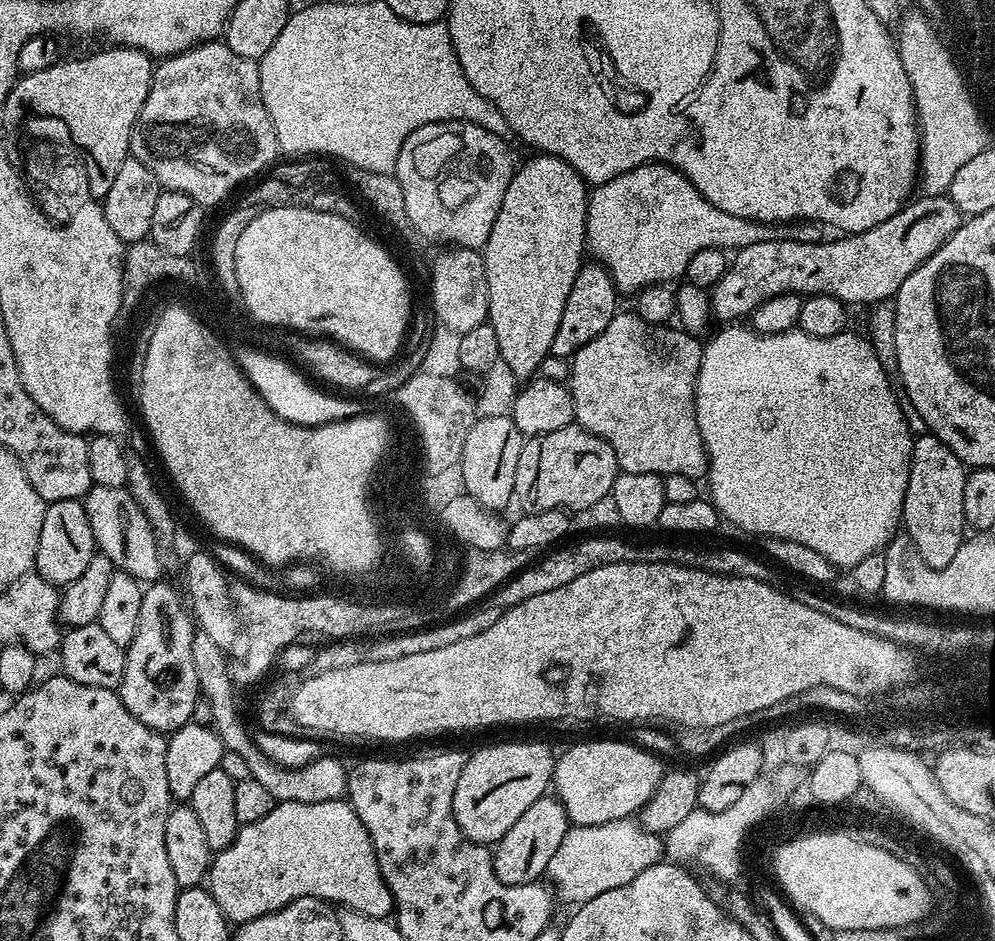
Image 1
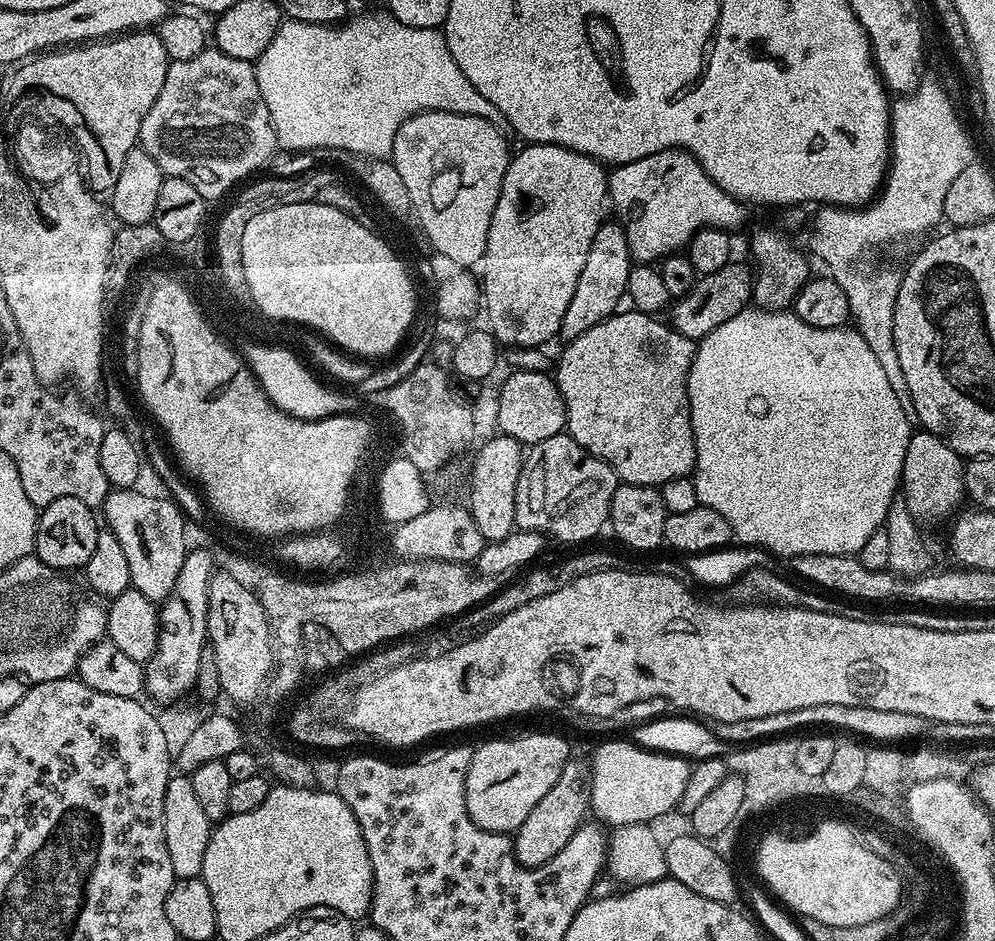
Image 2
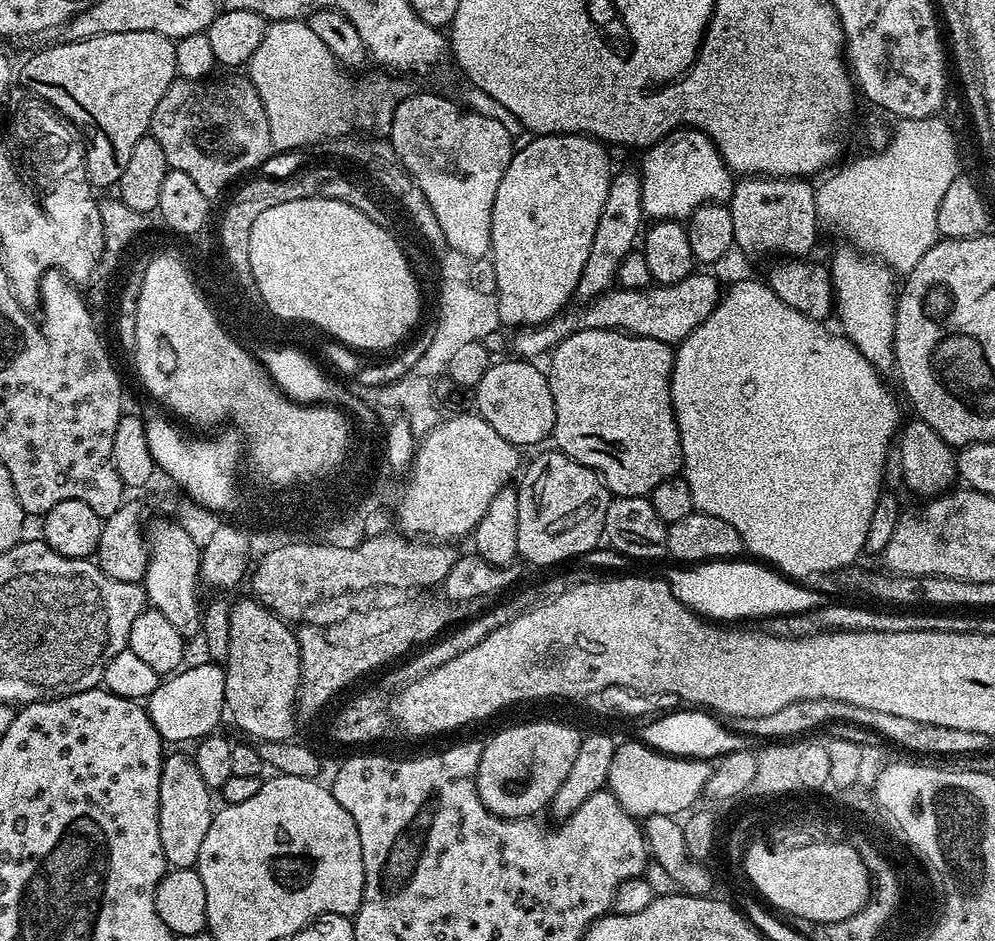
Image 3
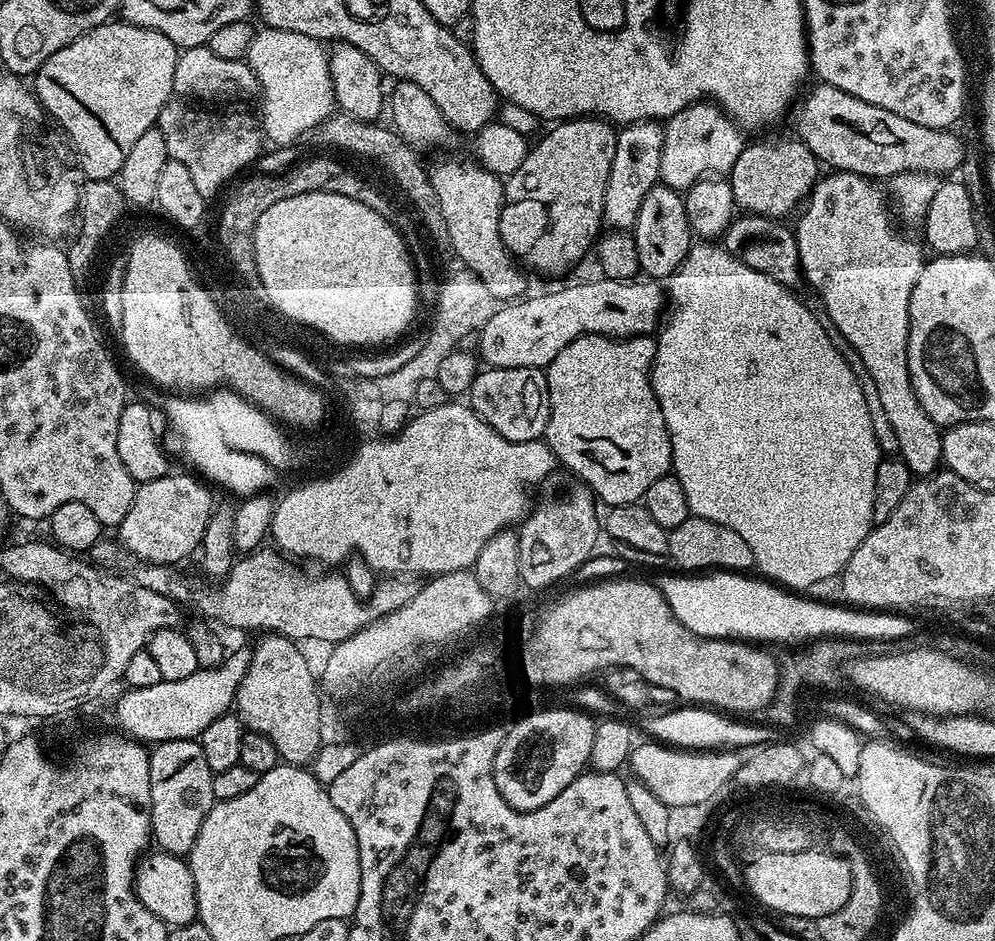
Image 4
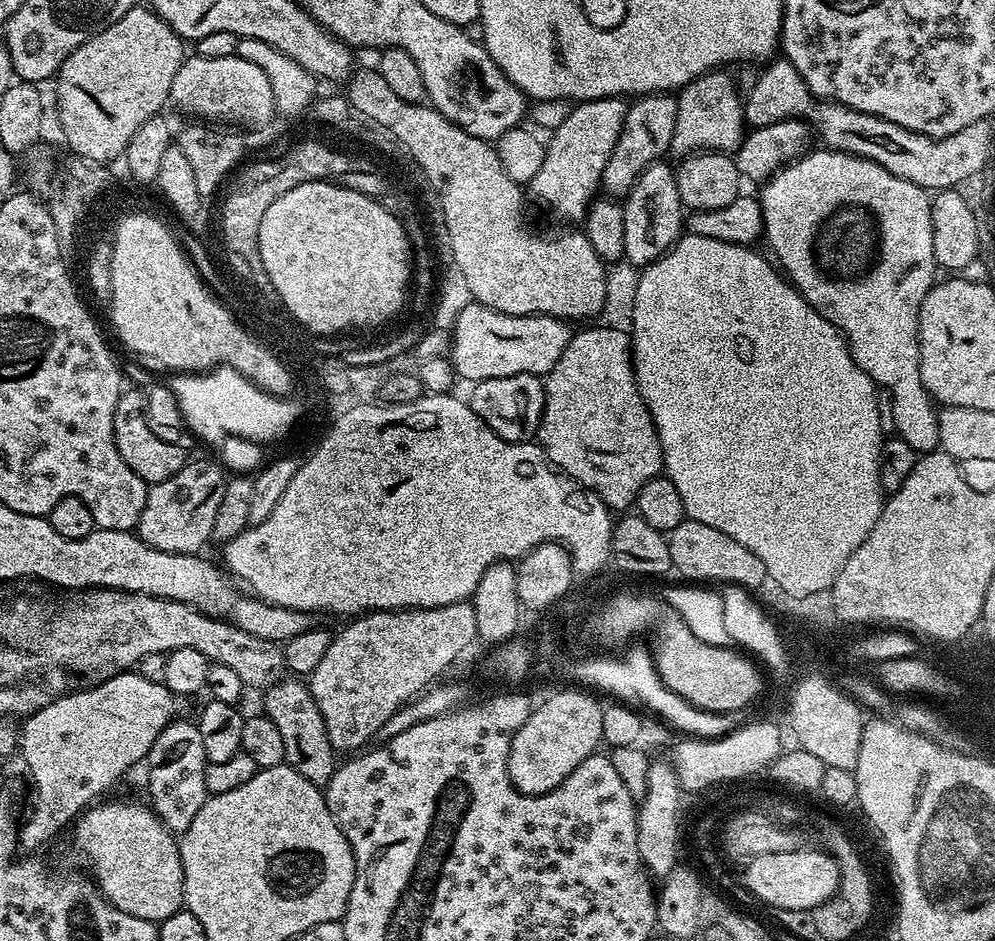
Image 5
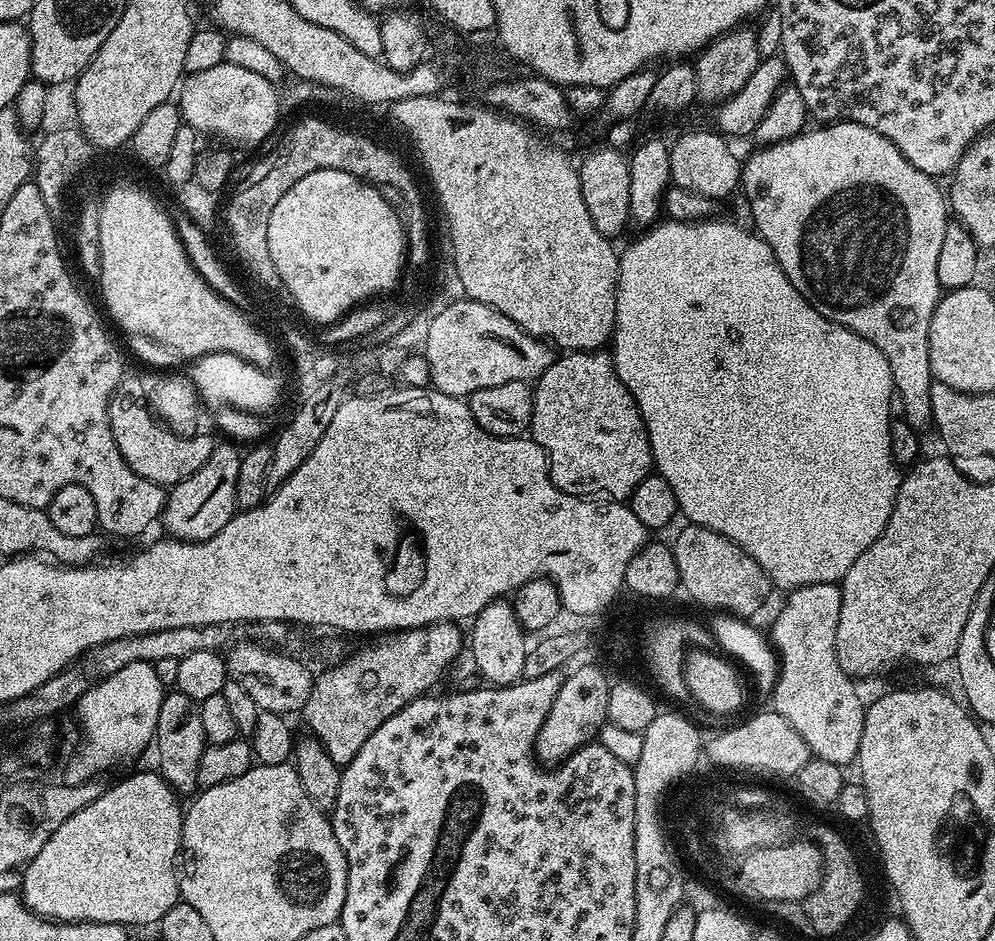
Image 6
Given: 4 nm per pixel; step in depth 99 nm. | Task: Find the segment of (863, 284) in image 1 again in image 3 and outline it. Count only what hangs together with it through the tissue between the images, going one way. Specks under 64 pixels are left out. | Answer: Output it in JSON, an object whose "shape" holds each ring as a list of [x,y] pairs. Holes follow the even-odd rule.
{"shape":[[[694,270],[673,284],[656,284],[638,290],[617,287],[611,292],[603,292],[583,305],[584,313],[579,323],[585,328],[615,328],[617,332],[629,332],[632,336],[645,336],[679,346],[693,330],[706,322],[706,318],[710,318],[720,303],[722,287],[708,272],[711,271]]]}

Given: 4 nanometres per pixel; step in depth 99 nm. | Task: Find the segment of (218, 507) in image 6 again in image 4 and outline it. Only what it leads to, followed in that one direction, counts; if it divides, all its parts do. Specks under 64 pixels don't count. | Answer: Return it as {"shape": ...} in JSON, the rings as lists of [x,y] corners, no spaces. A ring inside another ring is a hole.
{"shape":[[[175,472],[139,485],[130,514],[122,518],[118,543],[127,555],[129,552],[137,556],[137,561],[176,566],[179,560],[186,559],[192,551],[195,553],[201,547],[207,522],[214,511],[213,489],[195,475],[192,477],[184,472]]]}

